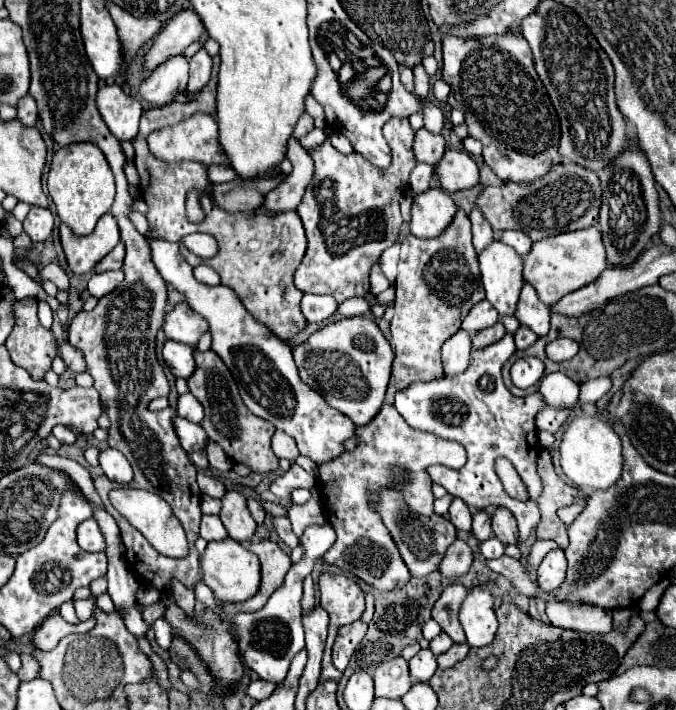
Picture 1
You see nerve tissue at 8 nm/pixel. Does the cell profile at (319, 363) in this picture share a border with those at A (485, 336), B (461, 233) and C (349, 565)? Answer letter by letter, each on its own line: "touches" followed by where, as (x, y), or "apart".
A: apart
B: touches (393, 359)
C: touches (372, 417)

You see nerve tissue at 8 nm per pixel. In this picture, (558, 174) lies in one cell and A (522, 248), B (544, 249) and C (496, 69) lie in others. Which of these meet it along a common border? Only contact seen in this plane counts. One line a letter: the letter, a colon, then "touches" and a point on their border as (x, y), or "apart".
A: touches (518, 230)
B: touches (565, 231)
C: touches (533, 180)

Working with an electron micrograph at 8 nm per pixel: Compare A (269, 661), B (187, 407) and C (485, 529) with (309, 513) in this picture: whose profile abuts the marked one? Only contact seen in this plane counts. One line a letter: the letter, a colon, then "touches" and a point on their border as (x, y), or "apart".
A: touches (310, 525)
B: apart
C: apart

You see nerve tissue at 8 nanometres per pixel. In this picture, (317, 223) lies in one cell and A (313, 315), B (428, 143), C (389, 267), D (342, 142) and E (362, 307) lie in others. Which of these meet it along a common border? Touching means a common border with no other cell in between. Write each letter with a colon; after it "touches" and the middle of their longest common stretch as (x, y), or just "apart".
A: touches (323, 294)
B: touches (412, 149)
C: touches (387, 248)
D: touches (337, 149)
E: touches (359, 297)

